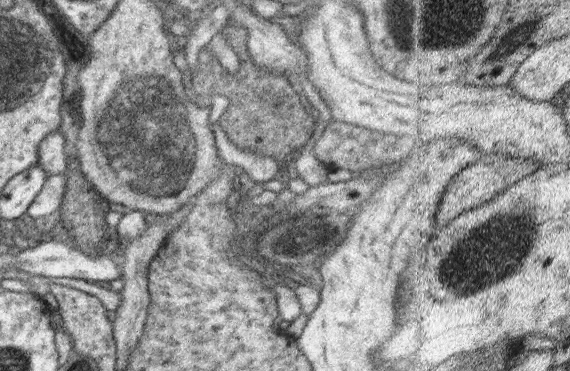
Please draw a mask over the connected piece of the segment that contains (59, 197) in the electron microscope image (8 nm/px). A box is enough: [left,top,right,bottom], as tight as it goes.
[28,174,67,222]

